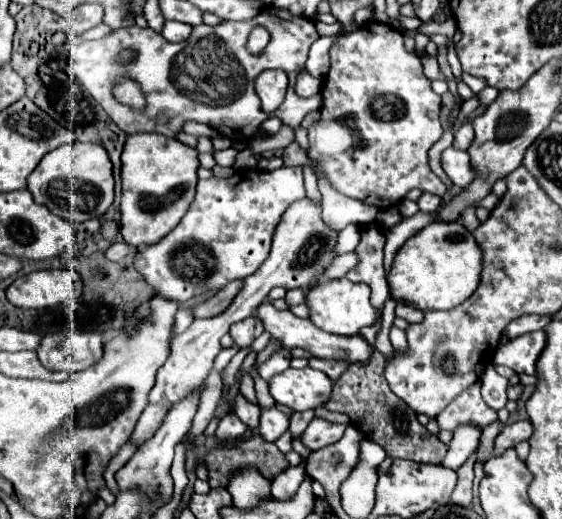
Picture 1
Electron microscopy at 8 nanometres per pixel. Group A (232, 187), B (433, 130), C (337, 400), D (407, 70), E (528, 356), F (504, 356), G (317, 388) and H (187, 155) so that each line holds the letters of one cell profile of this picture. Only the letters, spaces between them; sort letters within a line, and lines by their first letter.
A
B D
C
E F
G
H

